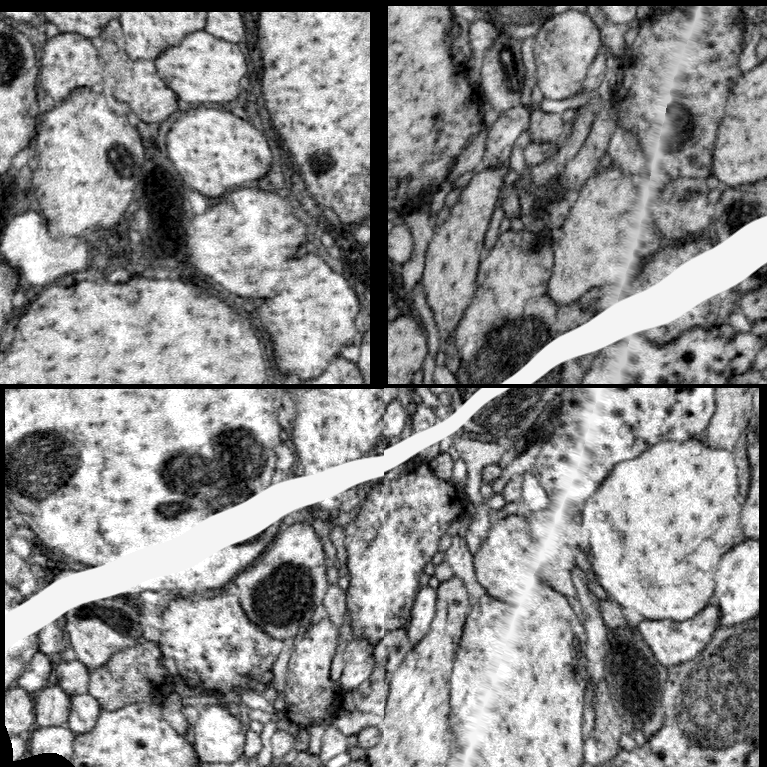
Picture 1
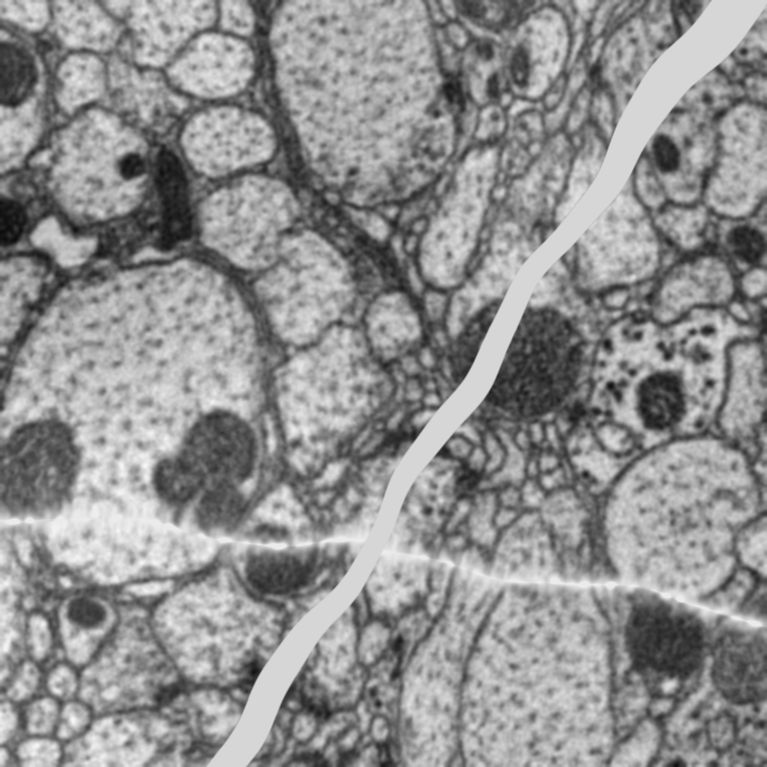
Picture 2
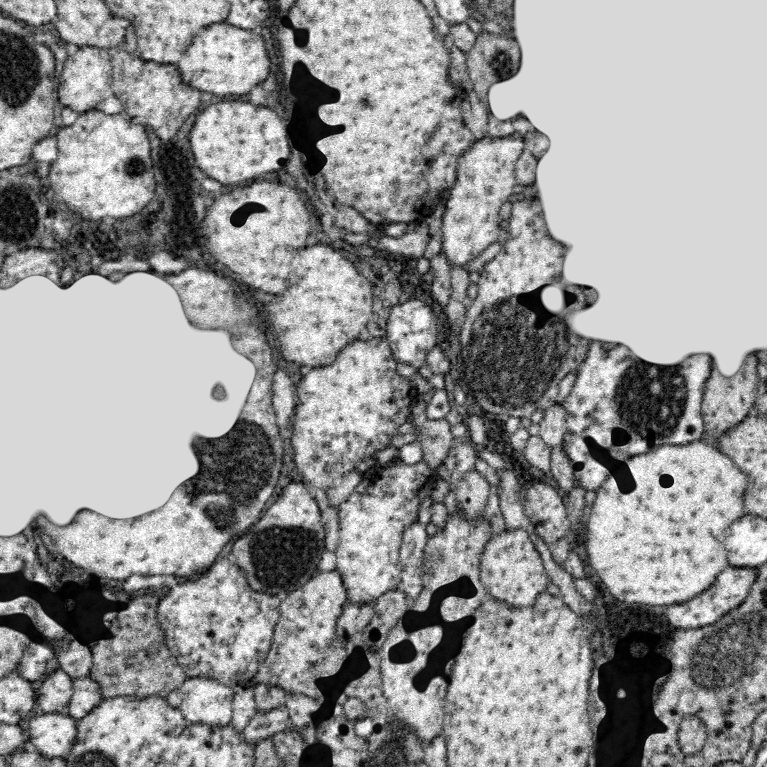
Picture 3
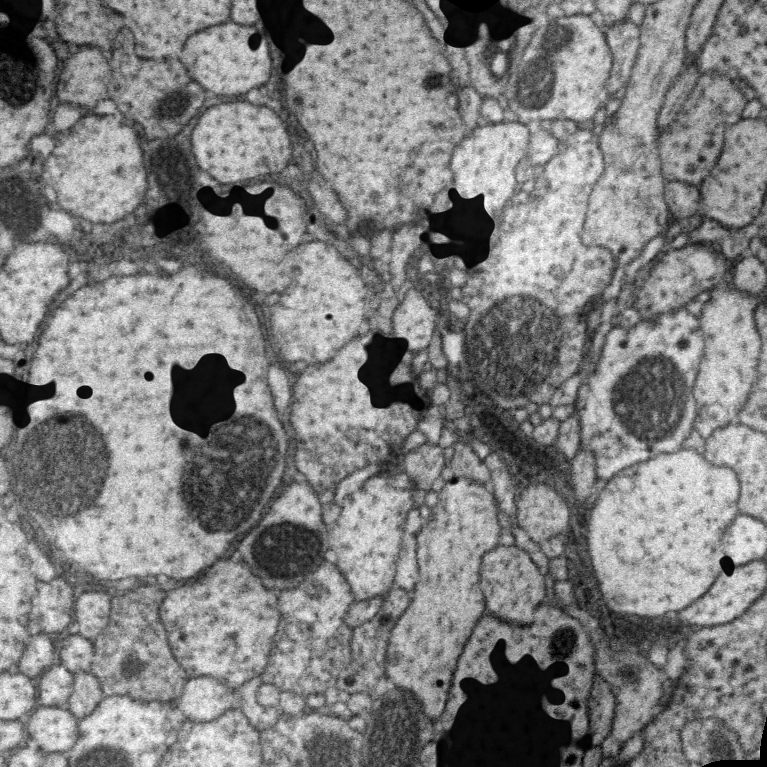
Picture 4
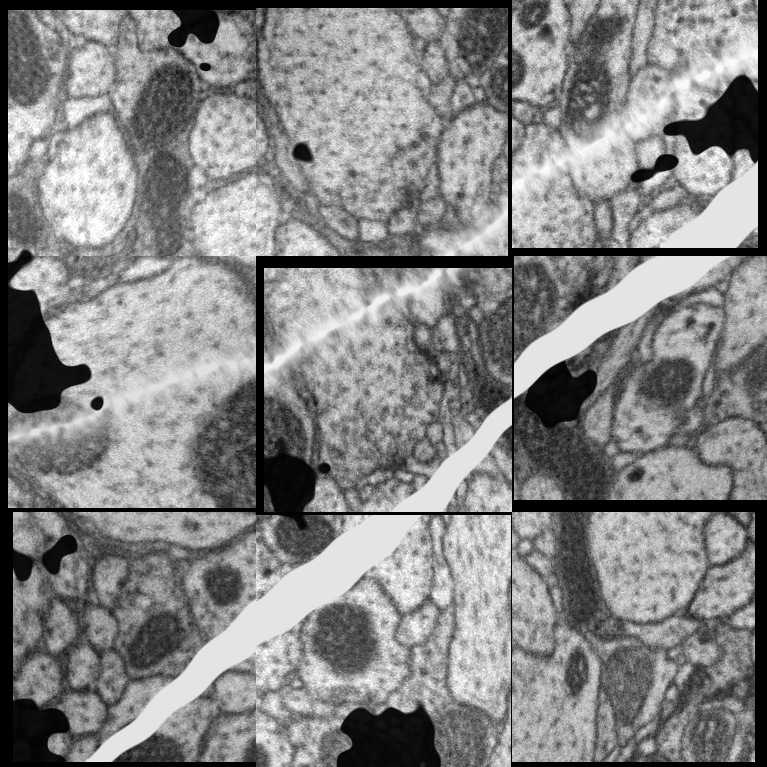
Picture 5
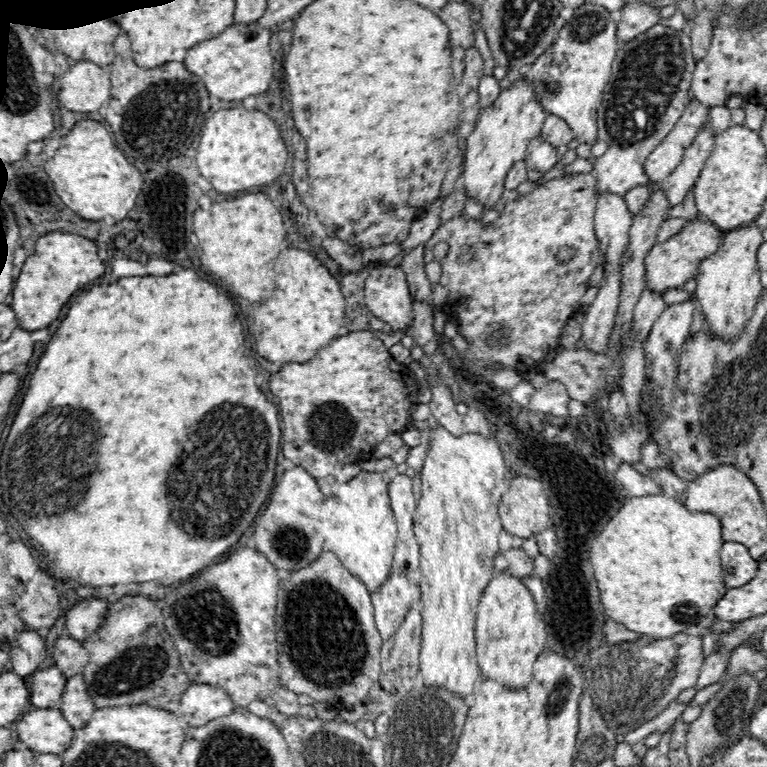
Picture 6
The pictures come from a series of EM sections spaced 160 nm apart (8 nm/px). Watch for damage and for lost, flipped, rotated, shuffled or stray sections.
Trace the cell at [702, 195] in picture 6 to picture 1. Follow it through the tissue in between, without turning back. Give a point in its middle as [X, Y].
[759, 126]

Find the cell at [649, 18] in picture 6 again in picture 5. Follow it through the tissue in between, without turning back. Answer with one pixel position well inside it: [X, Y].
[584, 4]

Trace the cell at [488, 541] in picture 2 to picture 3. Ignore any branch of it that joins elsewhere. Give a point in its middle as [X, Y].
[472, 491]

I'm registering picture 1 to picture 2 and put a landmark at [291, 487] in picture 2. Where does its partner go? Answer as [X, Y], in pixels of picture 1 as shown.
[315, 521]

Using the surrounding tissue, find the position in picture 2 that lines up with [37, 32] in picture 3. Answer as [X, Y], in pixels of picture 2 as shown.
[32, 35]

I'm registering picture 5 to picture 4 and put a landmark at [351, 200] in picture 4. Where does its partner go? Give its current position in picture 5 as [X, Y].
[329, 184]

